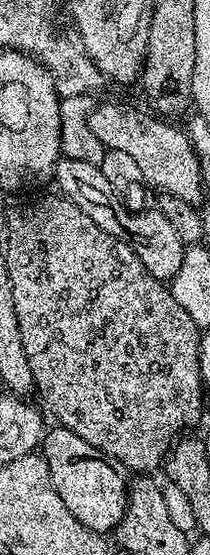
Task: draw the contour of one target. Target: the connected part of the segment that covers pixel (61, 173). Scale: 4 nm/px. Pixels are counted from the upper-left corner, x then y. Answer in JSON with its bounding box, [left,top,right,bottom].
[55,157,187,281]

